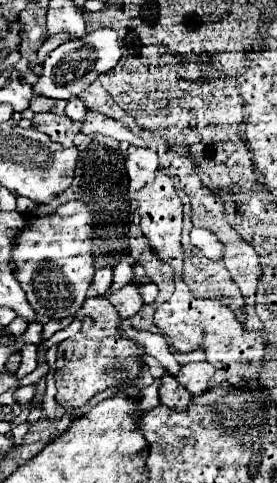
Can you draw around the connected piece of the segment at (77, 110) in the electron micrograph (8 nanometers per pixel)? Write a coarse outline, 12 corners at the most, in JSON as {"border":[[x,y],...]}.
{"border":[[70,98],[66,106],[68,118],[82,122],[86,112],[78,98]]}

